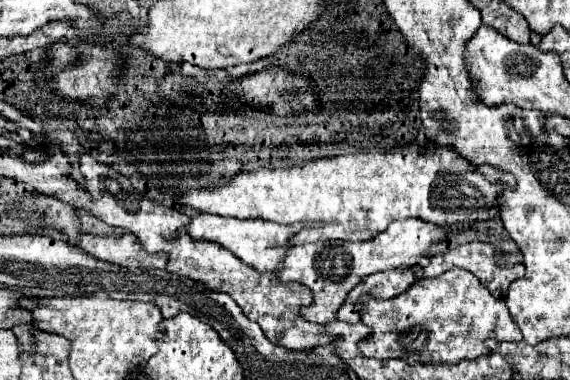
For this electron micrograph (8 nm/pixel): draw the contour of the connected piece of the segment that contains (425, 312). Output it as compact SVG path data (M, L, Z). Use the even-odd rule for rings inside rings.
M454 268L436 278L422 278L406 292L382 300L362 294L356 304L360 318L372 328L372 334L358 342L364 356L370 358L402 358L408 364L440 364L458 360L476 360L486 354L484 340L522 340L504 300L494 298L478 278L462 268Z

